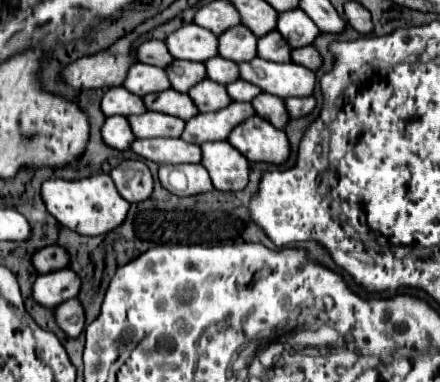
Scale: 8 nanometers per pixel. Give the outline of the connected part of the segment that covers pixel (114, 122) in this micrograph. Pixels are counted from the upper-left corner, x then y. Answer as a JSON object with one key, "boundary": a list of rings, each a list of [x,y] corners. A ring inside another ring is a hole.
{"boundary":[[[110,116],[110,118],[106,118],[106,122],[102,126],[102,138],[108,146],[112,146],[116,150],[128,150],[136,136],[128,124],[128,118]]]}

